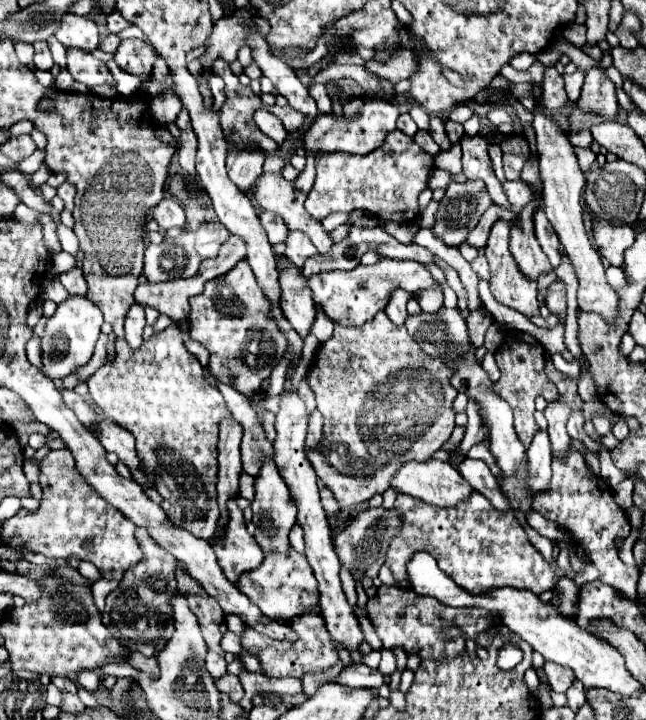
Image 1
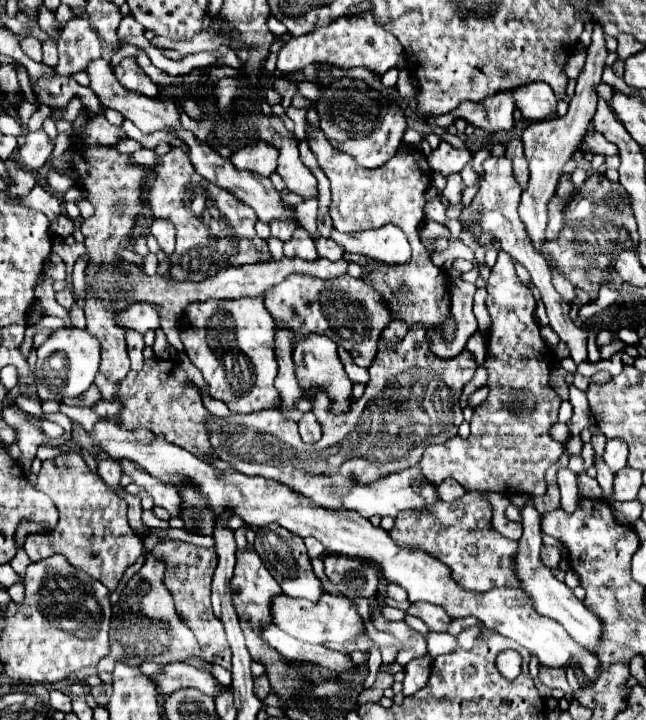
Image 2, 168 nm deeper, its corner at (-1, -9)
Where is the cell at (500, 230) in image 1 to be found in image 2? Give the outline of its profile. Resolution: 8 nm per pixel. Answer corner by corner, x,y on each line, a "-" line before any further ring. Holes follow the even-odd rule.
499,250
497,264
491,268
491,276
489,276
489,280
487,280
487,294
489,294
489,296
487,296
487,300
485,300
485,306
487,306
489,316
491,316
491,326
489,326
489,330
487,330
487,356
485,356
485,368
487,368
487,374
489,374
487,386
489,386
491,392
489,392
487,400
485,400
479,408
475,408
475,416
473,416
473,420
471,420
471,436
462,439
457,435
442,444
437,444
437,446
427,446
427,448
425,448
425,454
423,454
421,462
419,462
419,466
421,466
423,476
429,478
429,480
433,480
435,484
441,484
445,478
453,478
453,480
457,480
465,490
483,490
483,492
499,492
499,494
523,492
523,494
529,494
529,496
543,496
545,490
547,490
547,484
545,484
545,470
547,470
551,464
555,464
555,462
559,460
559,456
563,454
563,444
561,444
561,442
555,442
555,440
551,438
551,434
549,434
551,426
557,422
557,412
559,412
561,398
559,398
557,392
549,386
549,372
551,372
551,368
549,368
549,360
543,360
543,356
549,354
549,348
547,348
547,344
543,342
543,338
541,338
541,334
539,334
539,322
537,322
537,318
535,318
535,298
533,298
533,294
531,294
529,288
521,286
521,280
517,278
517,272
515,272
515,266
513,266
513,258
509,258
509,254
503,252
503,250

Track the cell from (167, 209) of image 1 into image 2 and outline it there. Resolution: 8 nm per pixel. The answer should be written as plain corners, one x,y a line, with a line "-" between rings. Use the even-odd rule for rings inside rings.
155,220
151,226
151,234
159,242
159,248
171,256
175,252
175,226
167,220

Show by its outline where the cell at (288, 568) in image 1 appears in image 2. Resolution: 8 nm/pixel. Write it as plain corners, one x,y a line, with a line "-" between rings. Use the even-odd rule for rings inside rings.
285,594
273,598
271,604
273,622
277,628
287,632
289,636
309,642
309,644
345,644
345,642
357,642
357,638
367,632
365,622
357,612
357,606
351,598
345,596
331,596
323,594
317,604
303,600
303,598
289,598

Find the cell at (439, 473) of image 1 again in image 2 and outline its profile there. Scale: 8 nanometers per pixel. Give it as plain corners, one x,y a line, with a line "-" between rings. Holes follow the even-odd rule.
413,466
409,470
401,470
401,472
393,472
387,474
383,478
377,478
371,484
355,484
345,496
343,496
343,506
347,510
357,510
359,514
363,514
363,518
371,518
371,516
397,516
403,510
421,510
425,508
425,500
413,490
413,480
419,480
423,474
419,470
419,466

